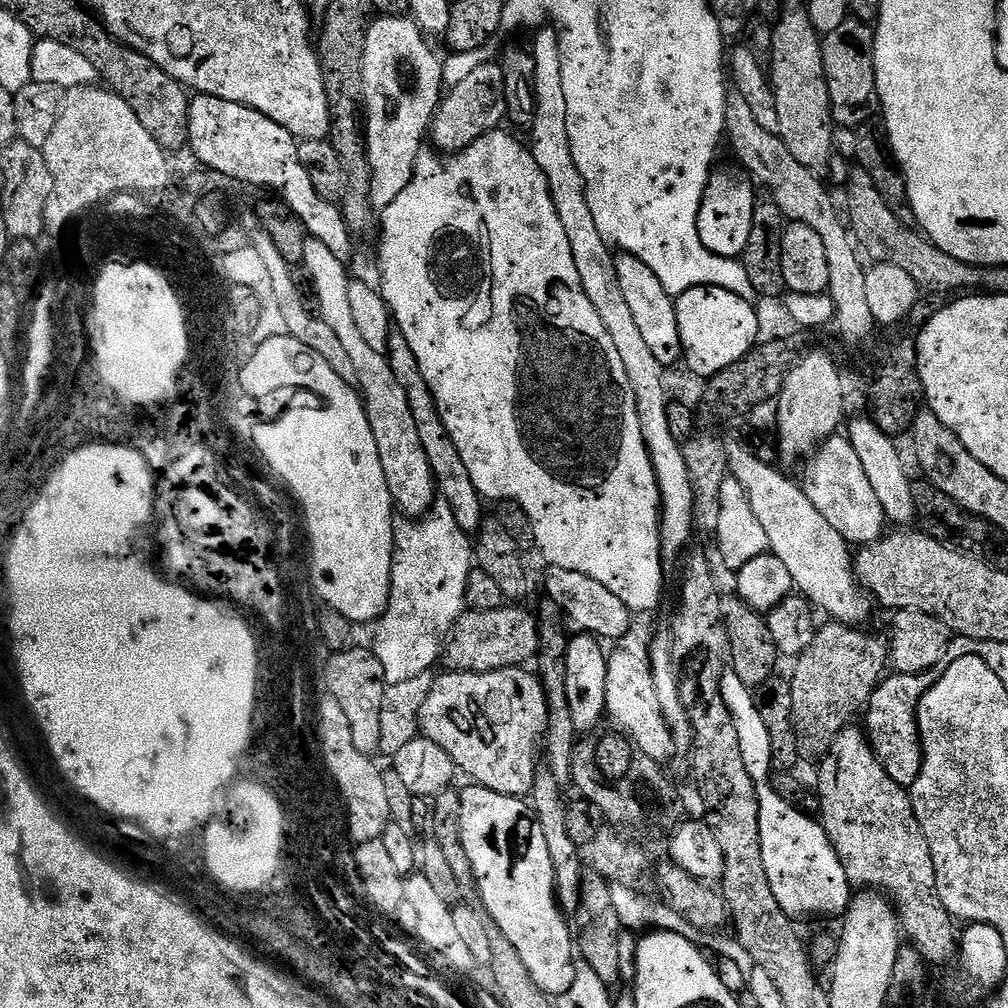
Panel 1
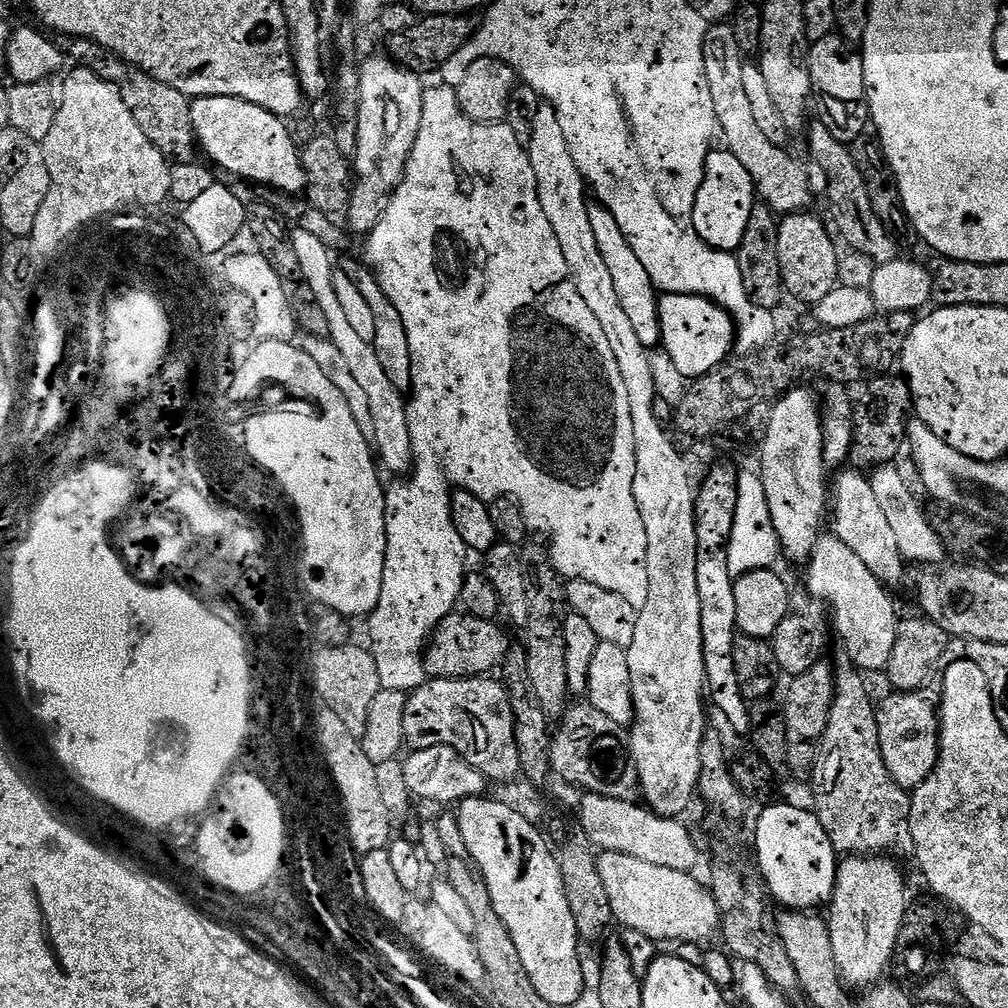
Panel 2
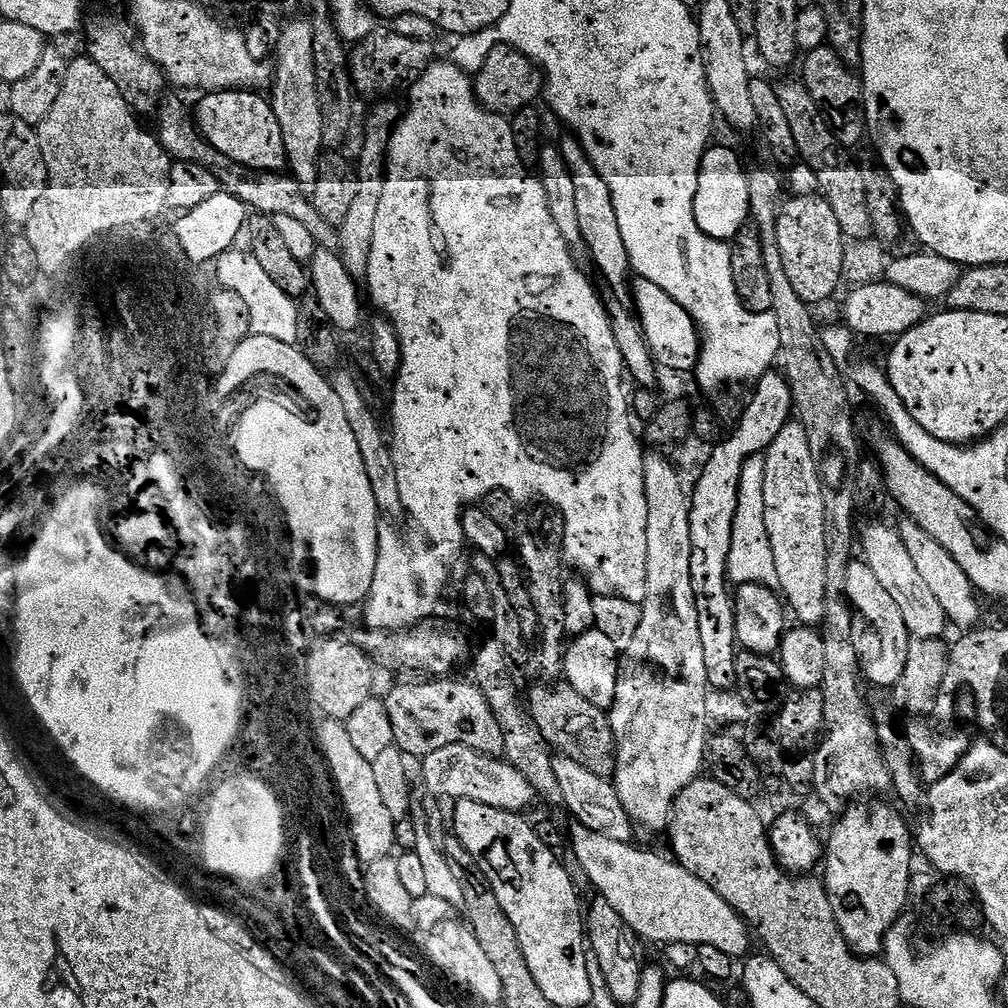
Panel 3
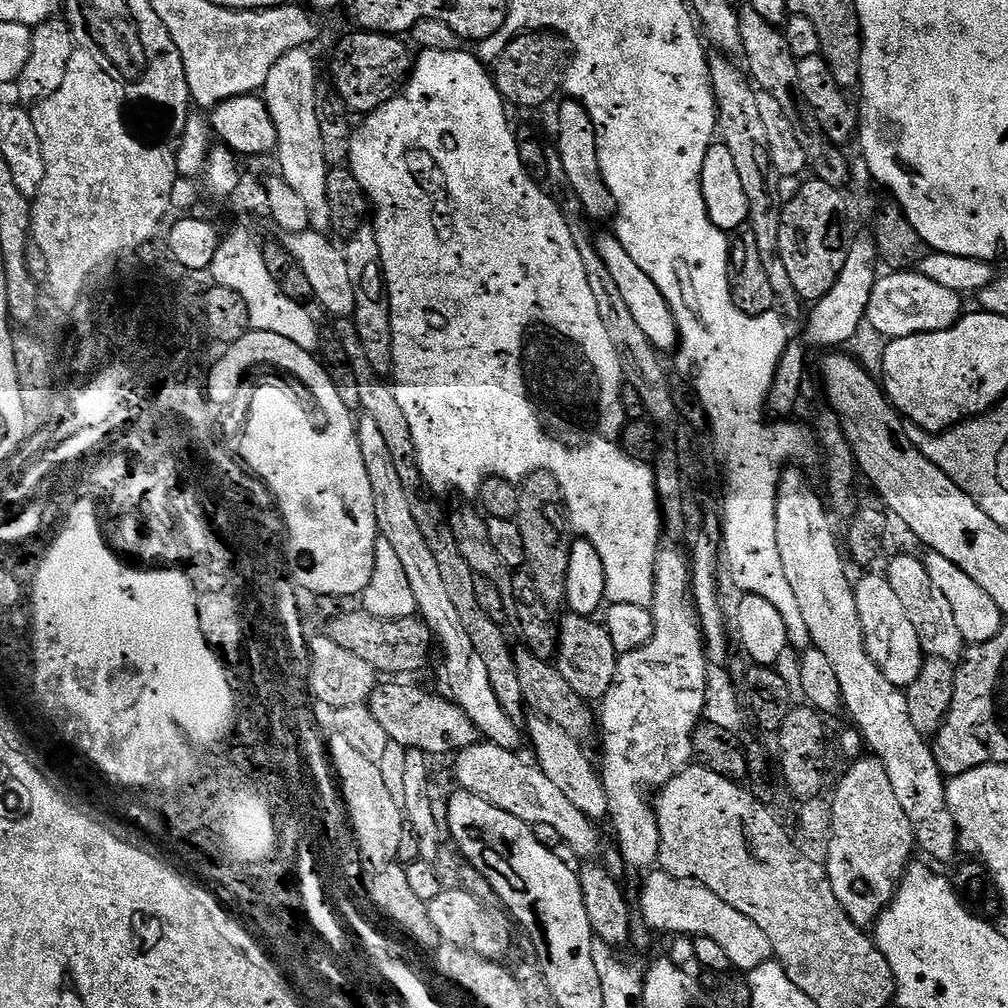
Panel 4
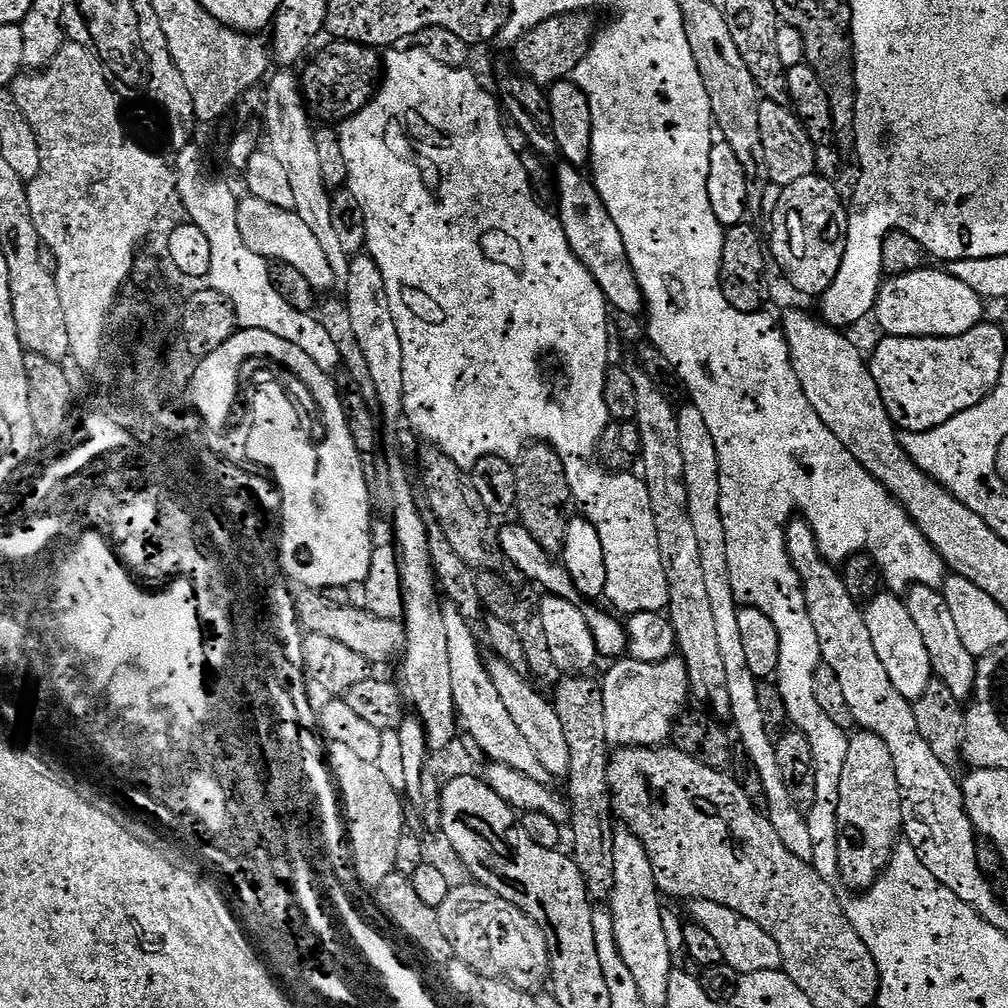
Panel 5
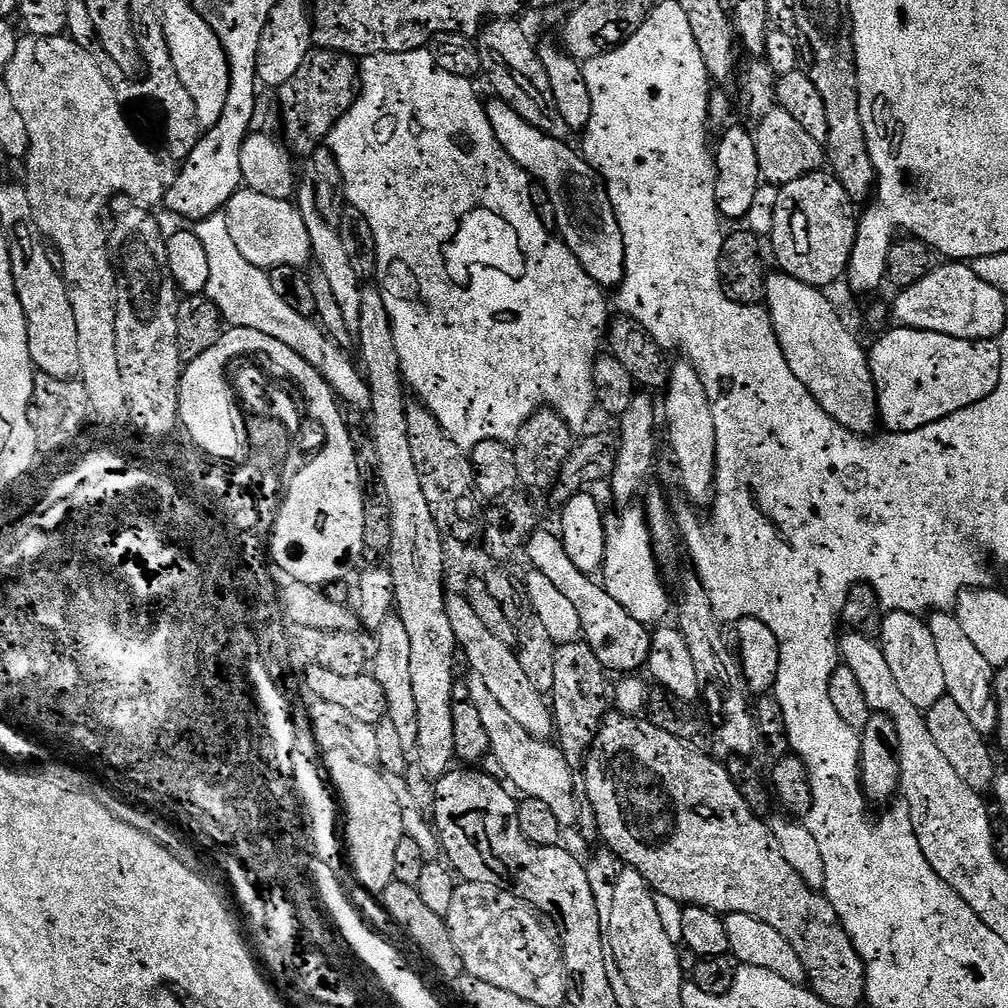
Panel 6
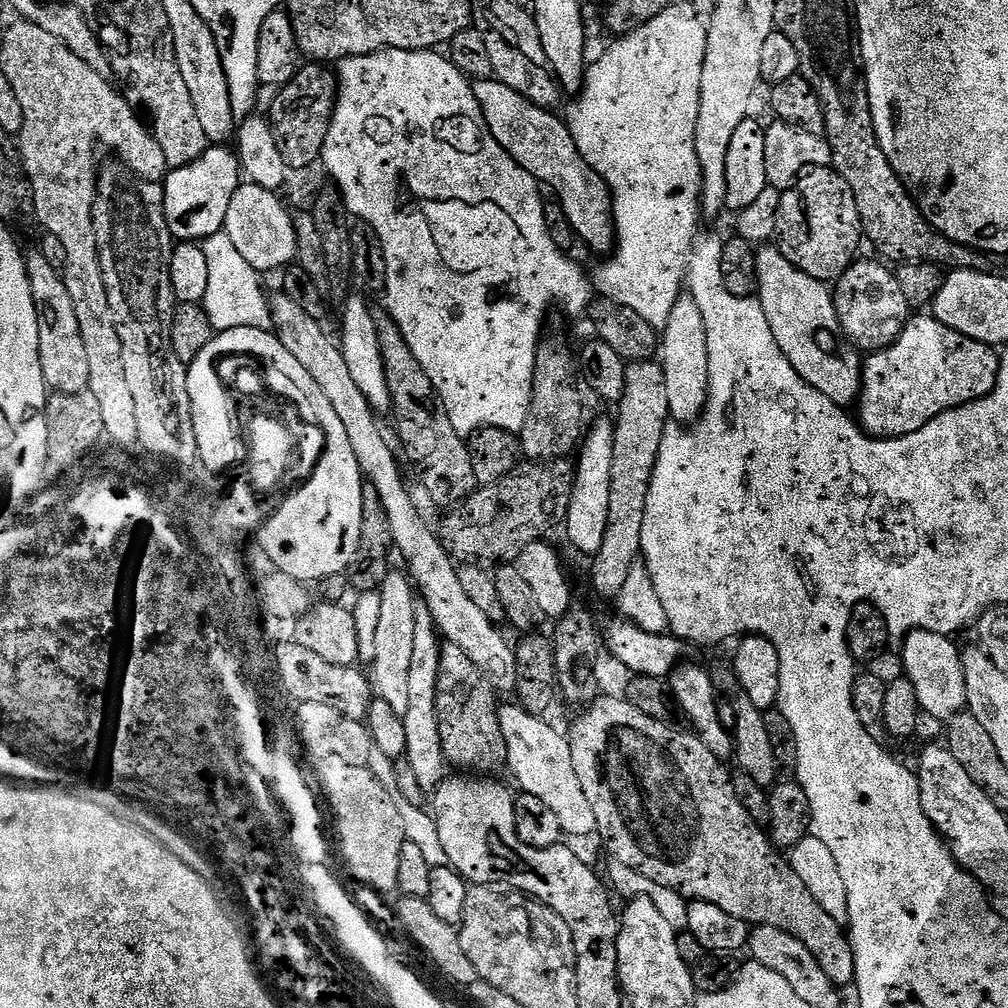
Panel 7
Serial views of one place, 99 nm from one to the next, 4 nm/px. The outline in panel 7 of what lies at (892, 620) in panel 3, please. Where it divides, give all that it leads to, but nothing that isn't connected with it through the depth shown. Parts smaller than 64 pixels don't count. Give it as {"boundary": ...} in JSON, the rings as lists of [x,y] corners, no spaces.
{"boundary":[[[926,630],[909,632],[902,640],[904,644],[903,675],[914,686],[921,713],[925,717],[933,716],[940,722],[948,721],[966,708],[966,684],[960,665],[961,651],[953,642],[954,640],[947,636]]]}

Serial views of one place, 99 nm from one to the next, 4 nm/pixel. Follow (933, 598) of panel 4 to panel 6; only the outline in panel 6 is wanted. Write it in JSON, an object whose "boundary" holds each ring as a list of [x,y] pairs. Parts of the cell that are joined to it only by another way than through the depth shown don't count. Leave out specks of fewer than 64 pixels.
{"boundary":[[[951,611],[933,612],[926,620],[930,634],[934,634],[934,646],[946,678],[946,694],[958,702],[960,709],[970,718],[974,730],[985,734],[995,733],[1000,723],[1000,710],[996,707],[994,669],[981,652],[970,643],[970,637],[962,630],[958,618]]]}

